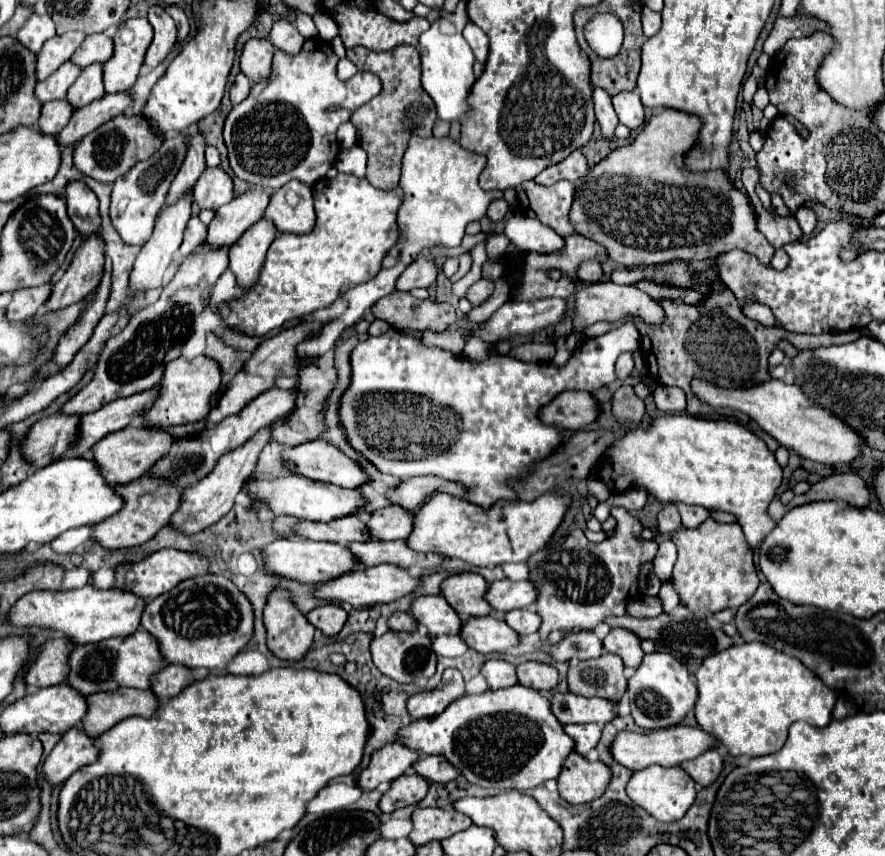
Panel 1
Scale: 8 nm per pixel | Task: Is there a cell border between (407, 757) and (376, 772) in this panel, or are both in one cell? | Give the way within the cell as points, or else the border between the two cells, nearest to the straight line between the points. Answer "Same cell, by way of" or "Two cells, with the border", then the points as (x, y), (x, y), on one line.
Same cell, by way of (376, 774)

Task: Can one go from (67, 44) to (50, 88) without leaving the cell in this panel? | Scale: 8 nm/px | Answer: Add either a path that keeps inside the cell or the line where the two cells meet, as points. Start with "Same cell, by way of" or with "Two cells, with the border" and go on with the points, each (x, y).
Two cells, with the border (38, 82), (47, 79), (55, 71), (58, 71), (63, 63), (71, 60)

